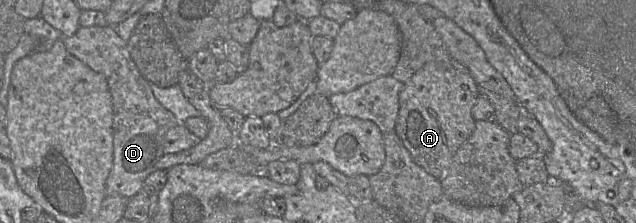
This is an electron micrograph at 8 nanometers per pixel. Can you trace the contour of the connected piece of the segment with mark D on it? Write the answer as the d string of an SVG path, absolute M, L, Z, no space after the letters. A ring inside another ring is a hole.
M110 26L79 27L71 37L63 38L66 50L107 79L113 104L113 167L106 181L106 194L131 198L142 192L146 178L164 155L166 133L180 122L154 97L151 83L139 72L131 58L127 42Z

